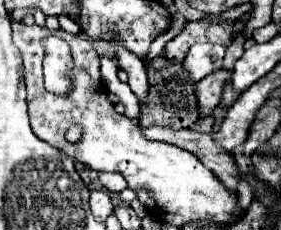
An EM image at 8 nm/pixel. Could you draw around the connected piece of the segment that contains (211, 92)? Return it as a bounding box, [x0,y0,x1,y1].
[197,69,231,115]

